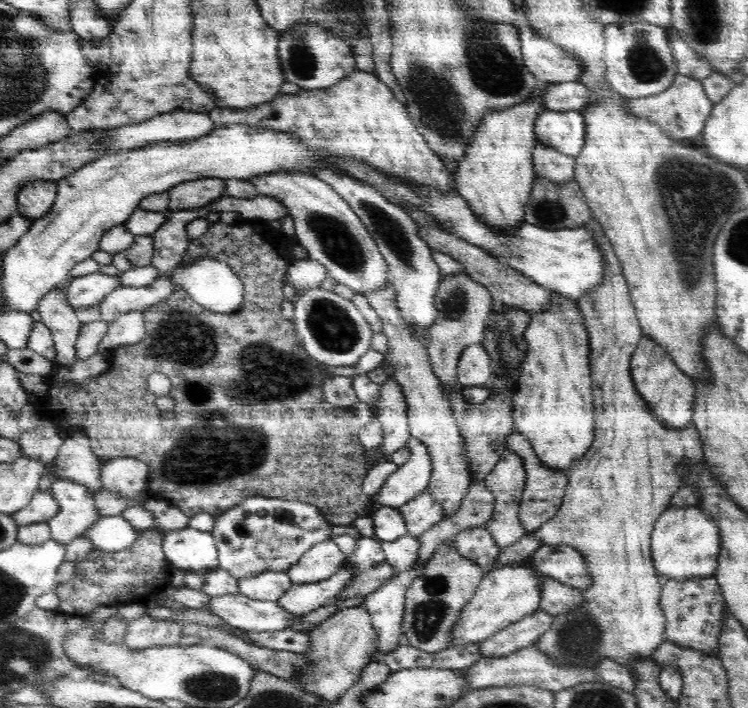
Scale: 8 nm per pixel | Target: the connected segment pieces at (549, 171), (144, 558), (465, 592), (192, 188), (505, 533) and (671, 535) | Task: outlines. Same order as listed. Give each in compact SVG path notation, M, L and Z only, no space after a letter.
M537 144L533 151L533 168L538 180L548 180L553 184L573 181L575 163L574 157L547 148L544 144Z
M158 526L143 530L141 535L124 550L118 552L106 552L94 549L91 555L84 560L75 563L75 578L67 583L57 584L53 593L60 599L57 610L72 615L86 616L87 613L104 605L112 605L116 608L124 604L144 604L148 600L156 599L158 594L170 588L170 562L162 550L162 533L158 533Z
M452 538L442 540L434 554L426 562L422 574L416 577L405 592L403 614L404 641L409 646L428 652L447 650L453 642L453 629L460 620L460 612L472 600L486 570L462 556L453 544Z
M202 178L174 186L174 189L168 190L167 193L170 211L192 211L196 208L201 211L206 206L220 201L220 198L226 196L226 182L224 179Z
M506 451L502 455L502 458L484 480L484 485L494 493L495 498L495 509L492 518L488 520L485 527L490 531L494 542L499 544L500 547L510 546L526 535L526 530L518 518L519 502L523 495L525 480L526 469L524 469L522 458L512 451Z
M698 506L689 507L668 507L654 524L650 548L652 551L652 560L654 561L654 569L656 574L660 576L662 581L667 579L692 579L694 577L710 577L714 576L718 563L718 552L720 552L720 527L718 521L702 511Z

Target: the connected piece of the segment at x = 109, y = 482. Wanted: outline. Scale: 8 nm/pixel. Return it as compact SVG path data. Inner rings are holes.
M120 457L109 459L100 469L101 488L110 492L117 492L124 498L138 498L142 492L148 490L149 466L134 457Z

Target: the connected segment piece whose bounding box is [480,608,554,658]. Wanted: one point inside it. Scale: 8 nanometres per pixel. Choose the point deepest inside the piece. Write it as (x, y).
(526, 632)

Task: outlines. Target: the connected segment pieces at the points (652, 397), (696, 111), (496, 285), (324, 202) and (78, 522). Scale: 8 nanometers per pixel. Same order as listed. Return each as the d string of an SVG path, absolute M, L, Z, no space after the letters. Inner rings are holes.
M646 335L639 340L631 358L630 374L636 391L642 395L642 399L646 401L650 411L665 426L679 431L693 423L695 383L676 366L676 363L670 359L668 351L664 351L664 348L660 347L655 340Z
M680 73L674 77L673 83L665 91L659 92L657 95L631 98L625 102L625 108L629 110L630 114L658 124L674 141L698 139L714 105L706 95L703 81L686 77Z
M420 225L417 231L420 238L424 240L434 252L438 251L455 258L463 266L470 278L482 284L490 291L495 303L518 307L518 309L526 311L526 313L530 315L530 318L541 315L545 311L545 308L549 307L549 298L552 292L535 284L530 278L514 270L504 258L490 255L483 248L460 240L460 238L454 236L452 233L440 231L440 229L422 227L422 225Z
M276 172L249 179L259 195L280 201L290 213L295 228L297 243L302 245L316 262L323 264L328 277L337 284L352 288L354 294L366 296L372 291L382 290L387 282L387 264L378 250L376 241L354 213L354 210L326 182L314 175Z
M56 479L48 489L58 501L60 510L47 523L51 539L66 546L81 536L101 514L97 511L94 493L83 485L68 479Z

